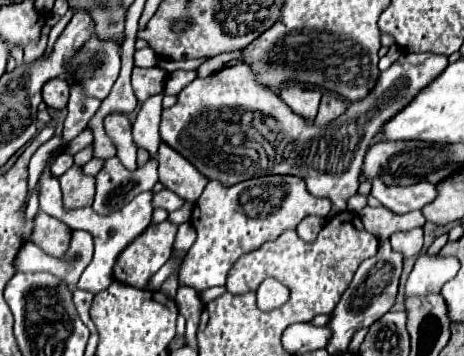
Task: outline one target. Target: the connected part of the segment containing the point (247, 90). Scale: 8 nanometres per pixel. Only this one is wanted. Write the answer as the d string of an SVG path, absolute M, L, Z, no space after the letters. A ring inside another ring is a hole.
M402 54L386 72L380 72L378 86L362 98L362 102L352 102L348 110L338 116L334 122L326 126L314 126L314 120L306 120L300 114L292 112L280 94L274 90L266 90L256 80L256 74L250 66L238 64L234 68L222 68L208 78L196 78L190 82L180 94L178 102L172 108L162 112L160 136L162 142L190 160L208 180L220 180L224 186L238 184L248 178L260 178L266 174L290 174L304 178L310 194L332 200L332 214L346 210L346 200L358 194L358 174L362 170L364 154L370 148L378 130L382 130L382 122L386 118L394 118L402 106L408 106L412 98L416 98L442 70L448 66L448 58L442 54Z

